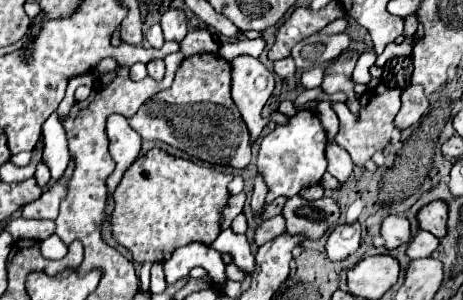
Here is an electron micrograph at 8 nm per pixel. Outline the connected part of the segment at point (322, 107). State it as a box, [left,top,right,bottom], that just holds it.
[316,101,339,142]

